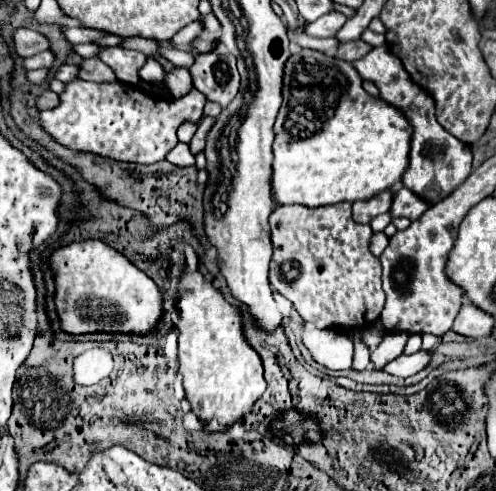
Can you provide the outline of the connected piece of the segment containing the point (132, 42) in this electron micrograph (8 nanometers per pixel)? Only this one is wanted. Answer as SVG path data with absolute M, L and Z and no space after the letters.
M135 37L135 39L125 39L123 47L133 47L133 49L137 49L137 51L145 53L147 57L153 57L153 55L155 55L155 51L159 49L159 45L157 45L155 41L149 41L149 39L139 39L139 37Z

